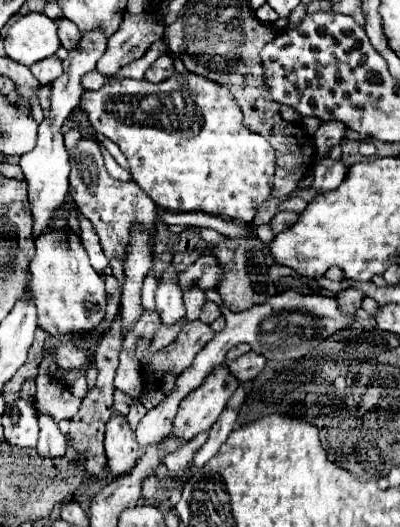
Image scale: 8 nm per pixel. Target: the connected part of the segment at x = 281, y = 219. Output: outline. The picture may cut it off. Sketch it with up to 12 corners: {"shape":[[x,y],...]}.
{"shape":[[278,212],[272,220],[274,232],[292,226],[298,216]]}

